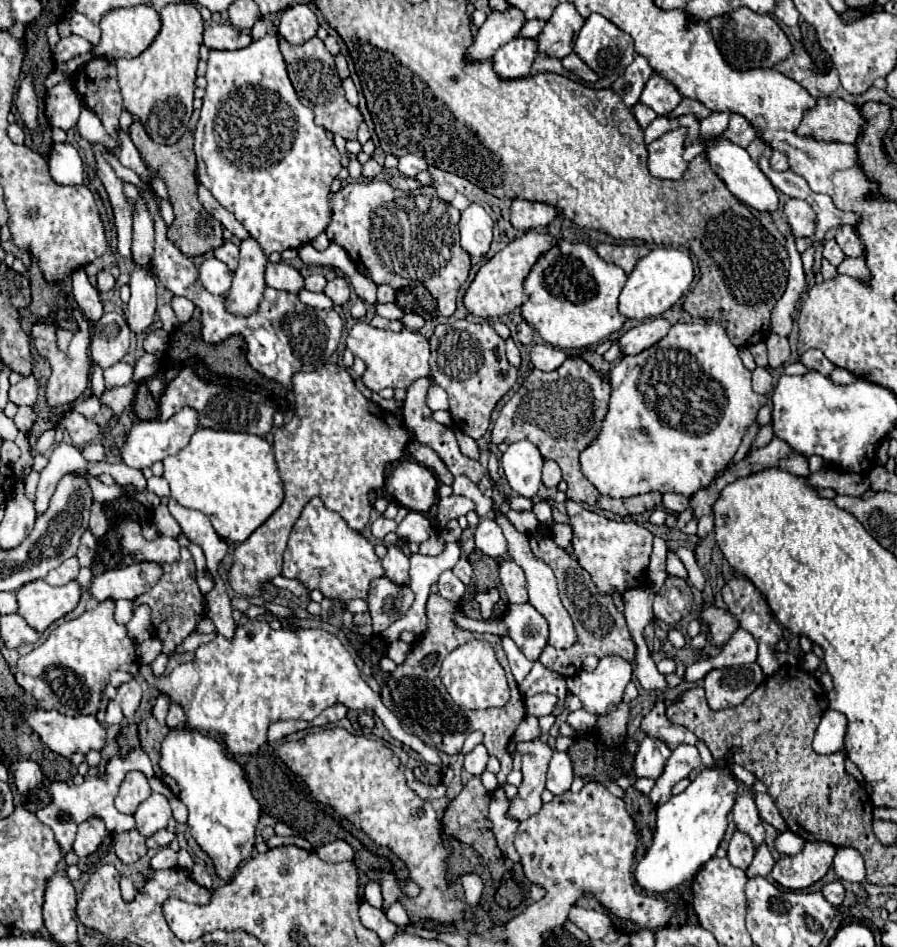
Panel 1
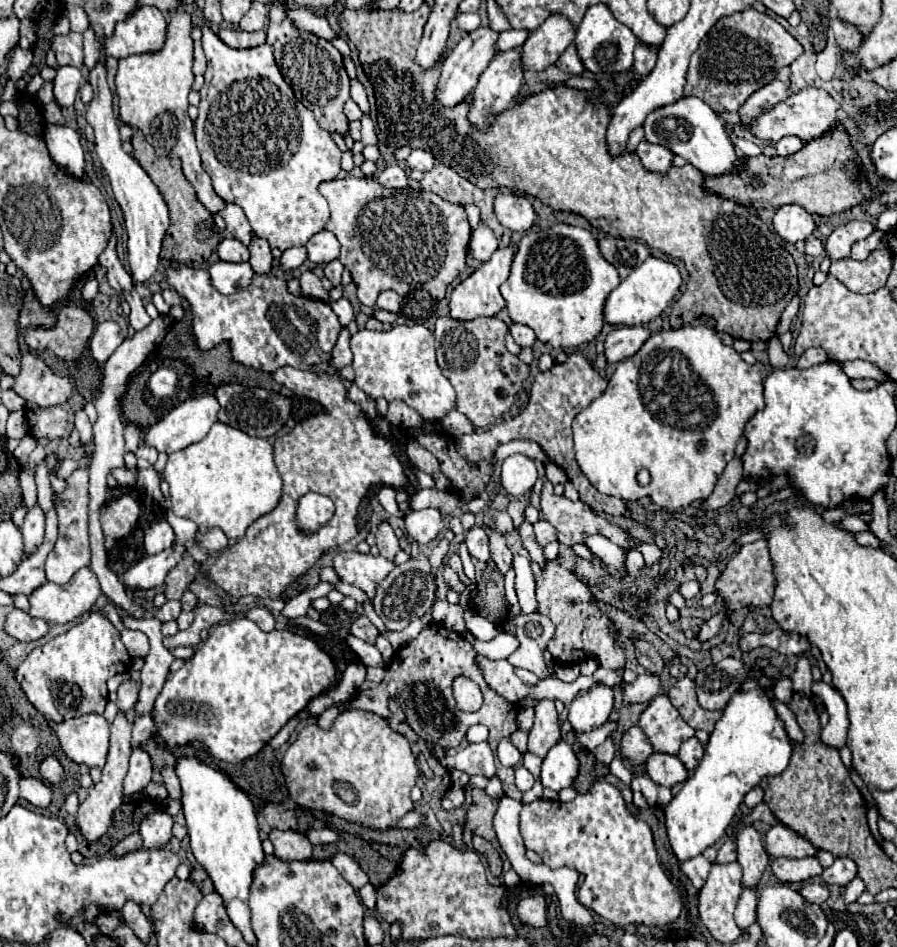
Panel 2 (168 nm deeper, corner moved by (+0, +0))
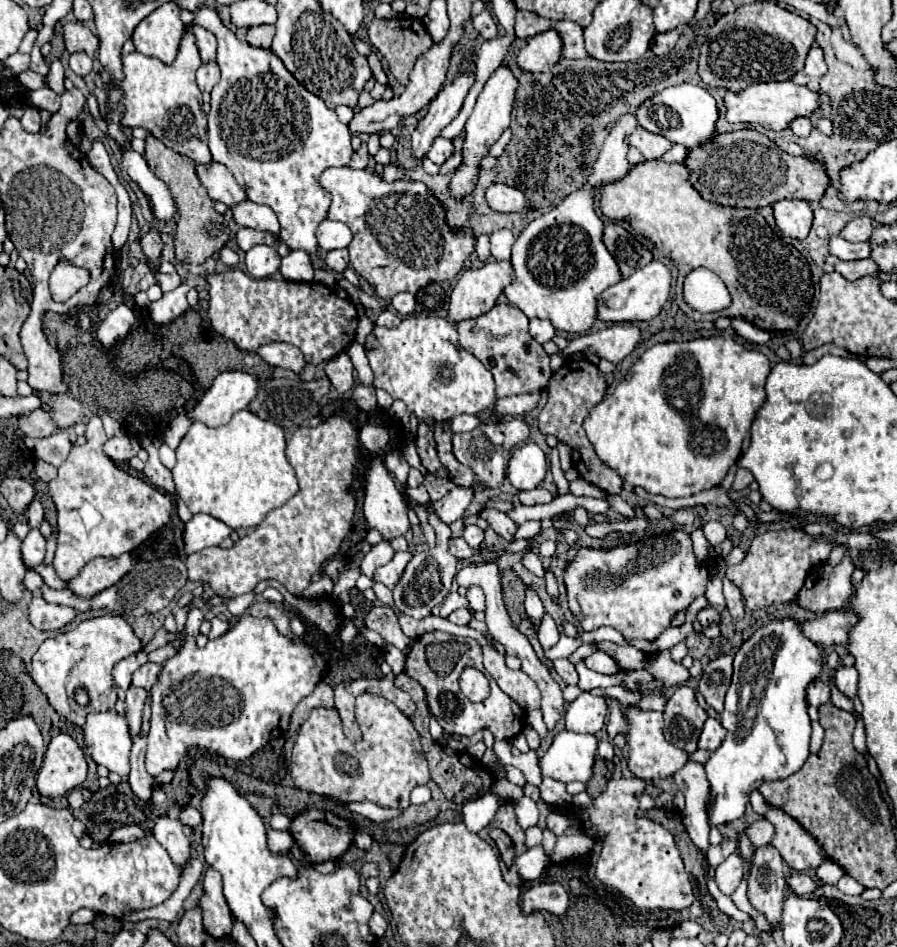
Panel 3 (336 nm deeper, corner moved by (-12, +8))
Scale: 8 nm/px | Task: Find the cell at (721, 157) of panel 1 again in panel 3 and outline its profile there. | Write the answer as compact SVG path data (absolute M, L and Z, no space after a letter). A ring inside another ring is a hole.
M682 83L676 87L668 87L660 91L656 97L642 103L638 109L638 121L640 127L644 127L650 133L664 135L672 143L684 145L686 149L696 149L704 143L710 143L718 135L718 103L704 87Z

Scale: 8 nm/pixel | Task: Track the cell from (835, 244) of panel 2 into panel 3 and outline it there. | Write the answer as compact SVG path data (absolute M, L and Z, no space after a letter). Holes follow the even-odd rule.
M868 215L854 217L842 231L840 237L846 241L868 241L872 235L872 219Z

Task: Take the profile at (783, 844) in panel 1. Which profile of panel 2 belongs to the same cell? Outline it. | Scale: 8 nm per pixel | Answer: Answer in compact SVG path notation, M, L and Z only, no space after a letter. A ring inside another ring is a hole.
M778 823L768 829L764 845L770 857L810 857L816 855L816 847L800 837L796 831Z

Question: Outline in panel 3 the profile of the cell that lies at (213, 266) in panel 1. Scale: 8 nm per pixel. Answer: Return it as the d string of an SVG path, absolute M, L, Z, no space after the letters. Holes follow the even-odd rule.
M256 245L246 253L246 271L256 279L272 277L280 269L280 255L276 247Z

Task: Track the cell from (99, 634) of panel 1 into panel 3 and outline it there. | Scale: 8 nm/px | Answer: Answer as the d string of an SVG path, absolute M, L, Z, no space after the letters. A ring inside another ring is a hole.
M102 615L82 621L76 629L60 633L54 639L46 639L32 659L30 677L36 681L40 691L48 697L48 703L74 725L84 725L86 715L78 715L78 703L74 701L74 691L84 687L88 691L90 703L84 707L86 713L114 709L116 703L116 683L112 679L112 669L118 661L138 653L142 649L140 639L132 627L120 615Z

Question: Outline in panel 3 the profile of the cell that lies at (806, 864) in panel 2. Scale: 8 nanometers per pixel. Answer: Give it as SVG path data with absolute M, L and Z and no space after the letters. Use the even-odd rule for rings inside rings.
M770 807L764 817L776 827L772 845L780 851L782 859L794 871L816 869L822 861L826 861L826 853L818 845L818 841L808 831L804 831L796 819L788 817L782 809Z

